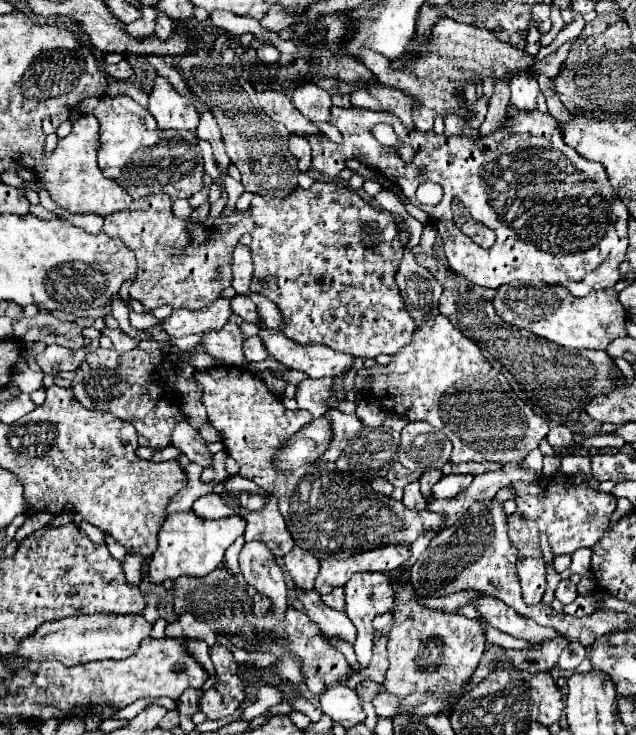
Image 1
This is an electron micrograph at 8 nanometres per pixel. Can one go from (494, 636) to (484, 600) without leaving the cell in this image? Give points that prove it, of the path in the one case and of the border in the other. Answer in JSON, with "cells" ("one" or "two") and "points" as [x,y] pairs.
{"cells":"two","points":[[487,624],[500,629],[500,631],[516,639],[533,644]]}

